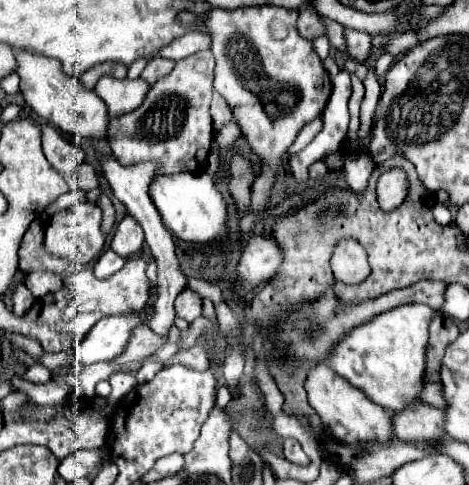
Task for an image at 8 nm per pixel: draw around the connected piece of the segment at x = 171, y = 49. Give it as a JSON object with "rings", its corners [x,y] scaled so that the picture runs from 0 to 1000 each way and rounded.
{"rings":[[[403,66],[399,74],[386,74],[377,87],[352,95],[343,115],[382,128],[382,124],[390,124],[390,120],[399,120],[424,103],[441,103],[441,99],[450,99],[450,78],[437,78],[424,66]]]}

